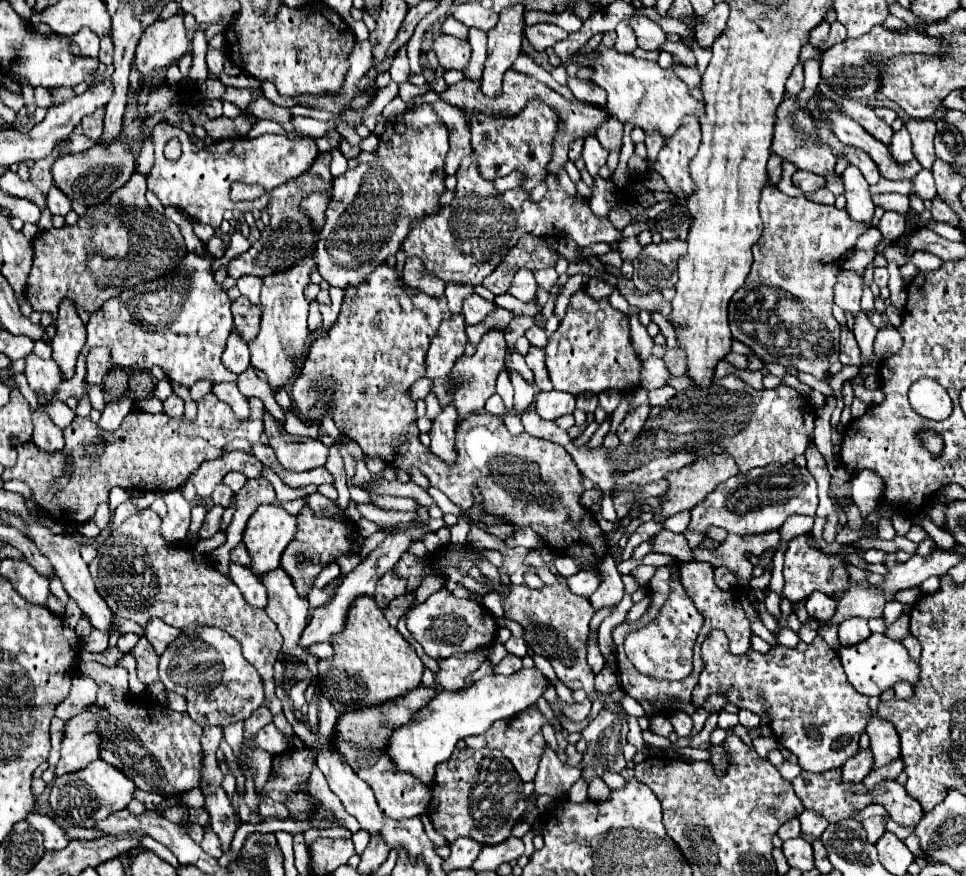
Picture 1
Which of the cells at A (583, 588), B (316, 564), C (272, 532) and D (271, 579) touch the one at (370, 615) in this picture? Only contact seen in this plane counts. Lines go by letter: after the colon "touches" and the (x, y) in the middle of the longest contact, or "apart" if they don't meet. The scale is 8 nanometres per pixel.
A: apart
B: apart
C: apart
D: touches (316, 667)

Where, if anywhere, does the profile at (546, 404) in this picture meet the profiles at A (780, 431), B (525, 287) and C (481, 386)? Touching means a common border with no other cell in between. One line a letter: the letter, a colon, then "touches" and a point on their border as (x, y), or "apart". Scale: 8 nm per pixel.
A: touches (541, 416)
B: apart
C: apart

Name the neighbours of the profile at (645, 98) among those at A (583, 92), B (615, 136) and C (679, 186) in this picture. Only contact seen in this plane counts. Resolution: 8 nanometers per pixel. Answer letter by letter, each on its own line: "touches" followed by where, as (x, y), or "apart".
A: touches (603, 90)
B: touches (616, 118)
C: touches (680, 124)

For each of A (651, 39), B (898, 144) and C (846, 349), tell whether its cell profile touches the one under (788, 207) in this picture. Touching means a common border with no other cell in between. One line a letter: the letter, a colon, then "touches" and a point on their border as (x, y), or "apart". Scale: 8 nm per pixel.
A: apart
B: apart
C: touches (839, 343)

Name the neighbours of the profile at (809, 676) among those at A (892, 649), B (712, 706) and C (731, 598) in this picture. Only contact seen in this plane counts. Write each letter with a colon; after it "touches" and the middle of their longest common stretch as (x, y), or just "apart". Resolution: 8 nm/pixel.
A: touches (847, 677)
B: touches (716, 692)
C: touches (727, 642)

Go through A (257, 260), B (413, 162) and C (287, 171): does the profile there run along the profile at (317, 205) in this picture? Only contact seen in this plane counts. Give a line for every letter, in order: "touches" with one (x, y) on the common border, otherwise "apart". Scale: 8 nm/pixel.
A: touches (307, 213)
B: touches (324, 214)
C: apart

